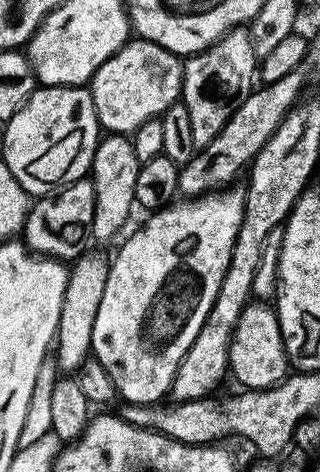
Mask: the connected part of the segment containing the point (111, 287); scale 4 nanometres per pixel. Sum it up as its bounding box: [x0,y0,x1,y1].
[92,188,246,407]

